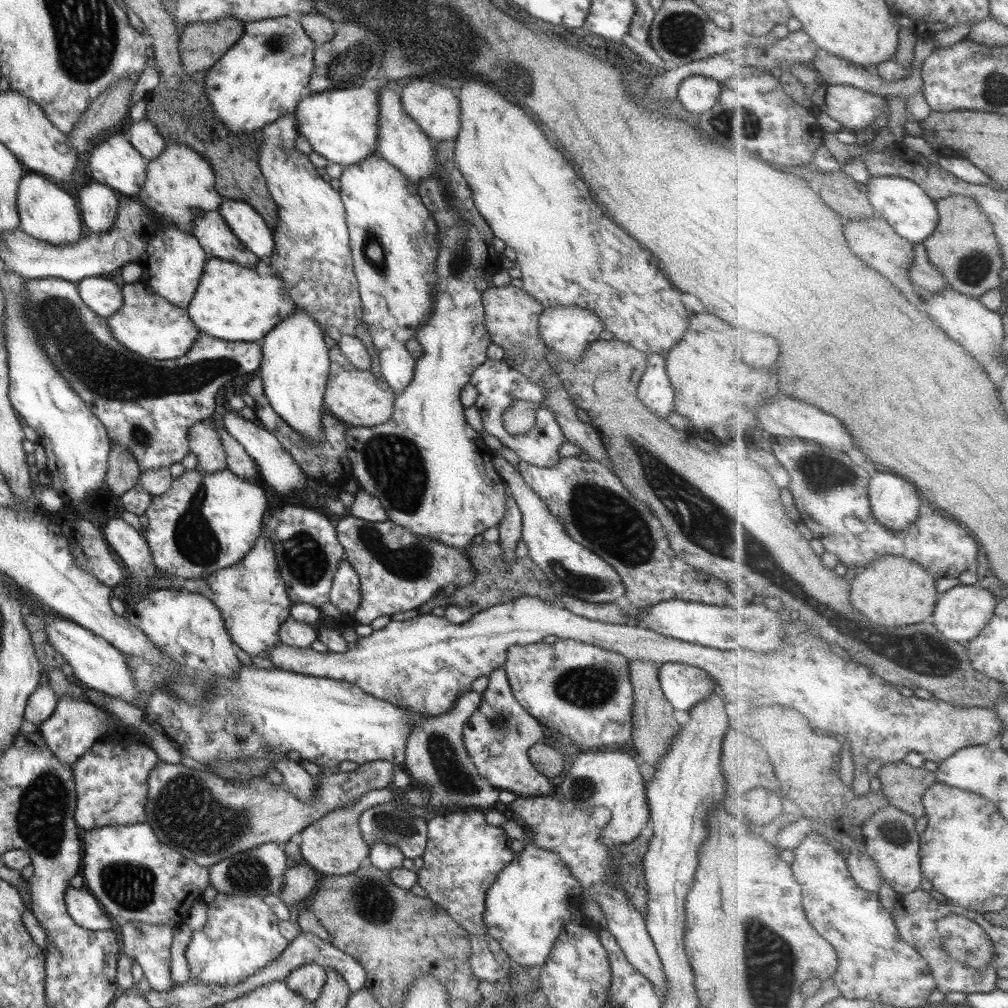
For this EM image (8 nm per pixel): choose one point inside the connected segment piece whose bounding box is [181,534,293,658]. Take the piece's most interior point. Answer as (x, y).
(251, 595)

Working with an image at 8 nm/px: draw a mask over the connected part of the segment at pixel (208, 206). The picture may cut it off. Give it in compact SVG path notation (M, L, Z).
M182 143L166 145L160 156L148 161L146 182L136 198L162 220L188 234L193 230L194 217L210 210L218 211L223 202L223 197L215 189L212 165Z

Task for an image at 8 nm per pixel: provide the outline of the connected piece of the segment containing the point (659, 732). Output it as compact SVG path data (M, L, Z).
M640 659L629 661L629 678L634 690L631 747L634 749L634 755L640 755L647 764L654 768L669 750L680 730L674 717L675 709L668 703L660 689L658 668L659 665L652 661Z

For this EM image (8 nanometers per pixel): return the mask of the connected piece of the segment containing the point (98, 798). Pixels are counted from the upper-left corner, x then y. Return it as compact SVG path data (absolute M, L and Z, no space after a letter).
M126 729L120 730L120 740L106 744L106 738L100 738L88 753L74 763L76 809L73 816L76 825L85 830L146 822L148 776L158 764L158 756L147 744L137 742Z

